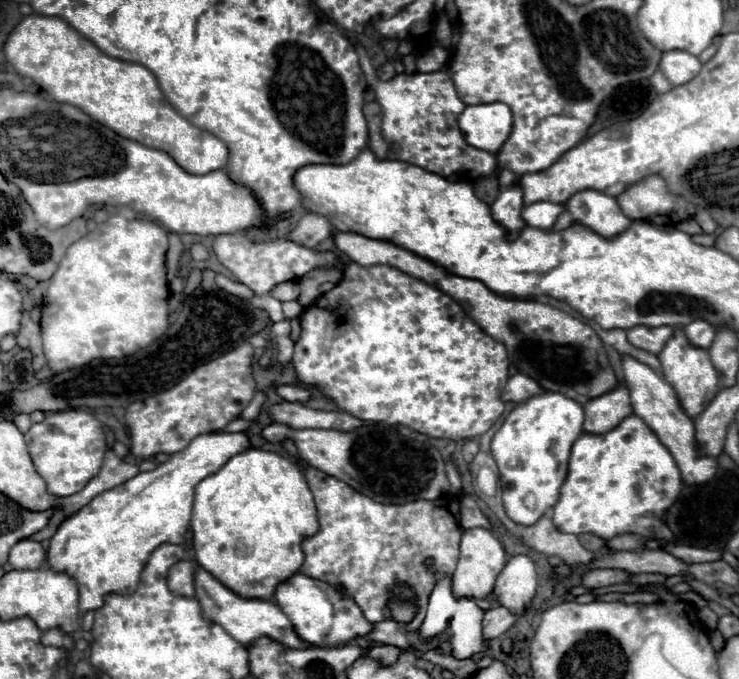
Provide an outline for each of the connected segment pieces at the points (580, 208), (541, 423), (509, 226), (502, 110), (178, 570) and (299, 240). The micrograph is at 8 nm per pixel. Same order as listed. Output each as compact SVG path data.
M585 190L571 196L567 202L567 212L563 212L557 218L553 230L564 230L573 222L581 222L583 226L591 228L603 238L619 236L619 232L625 232L631 226L631 220L619 212L619 204L615 204L615 198L601 194L597 190Z
M543 392L527 402L521 402L515 406L515 410L507 416L503 426L497 430L497 434L491 440L491 454L499 466L501 474L501 486L503 486L503 506L507 516L523 526L535 524L545 510L553 508L559 500L559 488L567 476L567 462L569 452L575 440L583 434L583 406L559 392Z
M503 170L499 176L499 184L501 184L499 198L491 206L491 214L493 214L493 220L507 230L505 238L515 240L521 228L525 226L521 218L523 194L521 194L521 188L517 186L517 174L513 174L511 170Z
M503 102L467 106L459 114L459 128L473 148L497 154L511 134L513 116Z
M181 560L167 572L167 586L179 596L193 596L193 562Z
M305 214L297 226L287 234L287 240L295 244L303 244L305 248L315 248L319 242L329 238L333 232L333 226L327 218L319 214Z

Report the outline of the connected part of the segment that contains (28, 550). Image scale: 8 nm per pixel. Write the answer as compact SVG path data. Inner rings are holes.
M21 540L9 552L9 564L15 570L39 570L45 564L45 550L41 542Z

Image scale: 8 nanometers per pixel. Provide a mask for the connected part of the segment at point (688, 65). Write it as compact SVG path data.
M663 52L659 70L673 86L679 86L687 84L687 80L693 80L699 74L701 62L697 56L691 56L689 52Z

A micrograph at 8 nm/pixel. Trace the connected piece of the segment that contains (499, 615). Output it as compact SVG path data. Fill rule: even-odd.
M503 606L487 610L485 616L483 616L483 640L495 640L495 638L499 638L515 622L517 622L517 616L509 614Z

